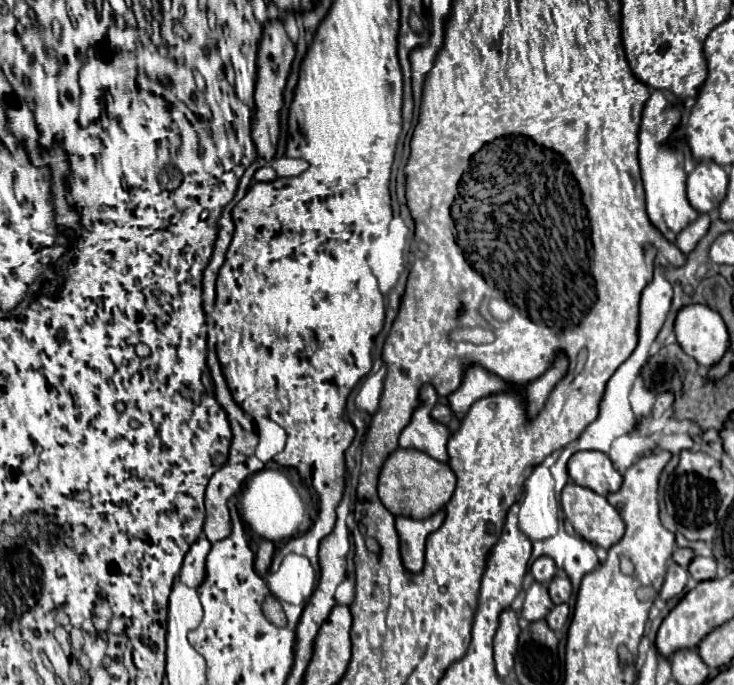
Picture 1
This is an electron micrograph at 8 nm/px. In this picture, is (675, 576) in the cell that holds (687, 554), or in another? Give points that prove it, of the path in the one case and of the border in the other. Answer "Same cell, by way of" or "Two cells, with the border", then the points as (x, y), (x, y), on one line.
Two cells, with the border (673, 560), (676, 563), (678, 563), (678, 565), (687, 568)

